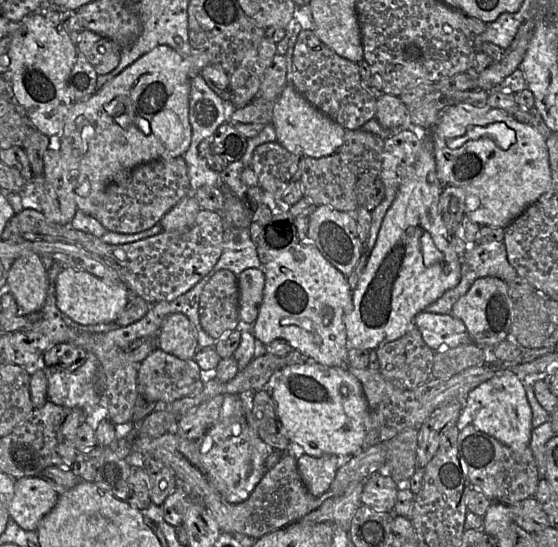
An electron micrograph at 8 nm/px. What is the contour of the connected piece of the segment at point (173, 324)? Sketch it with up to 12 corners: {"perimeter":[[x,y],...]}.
{"perimeter":[[182,313],[167,316],[157,347],[183,360],[198,351],[198,334]]}

